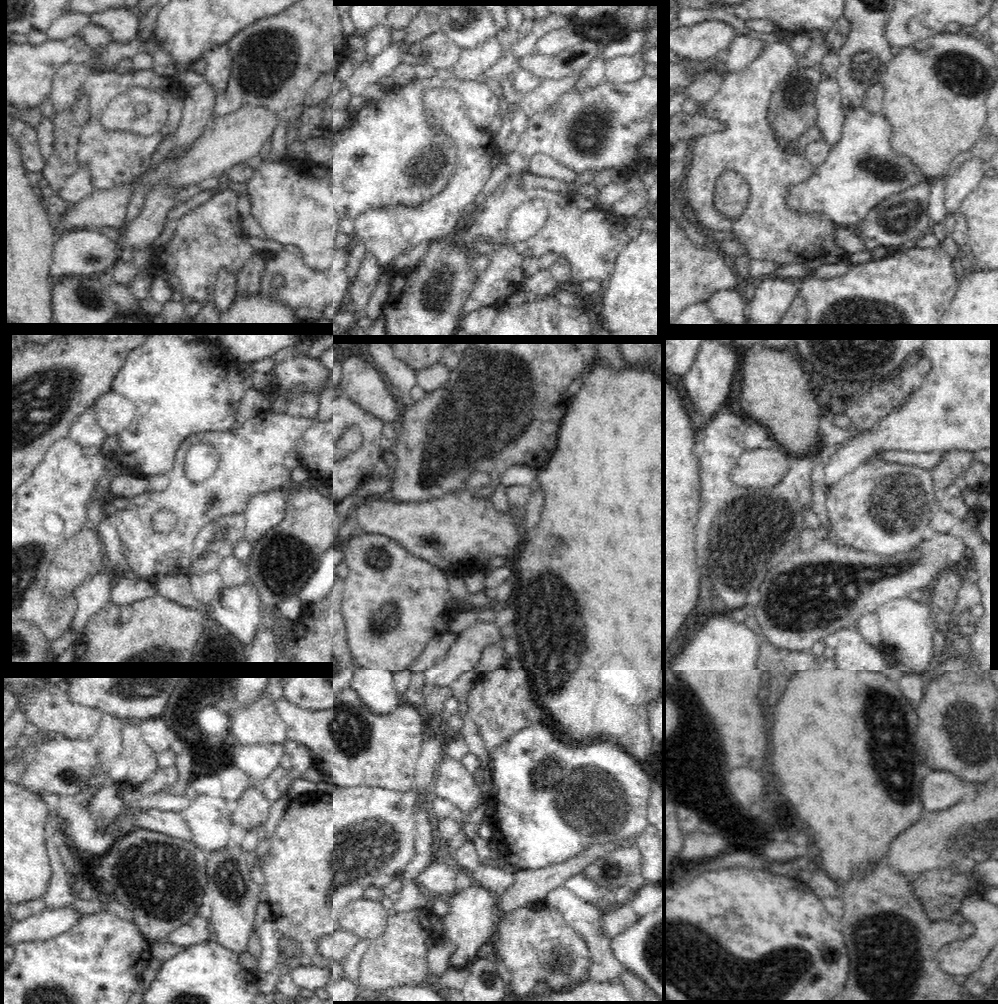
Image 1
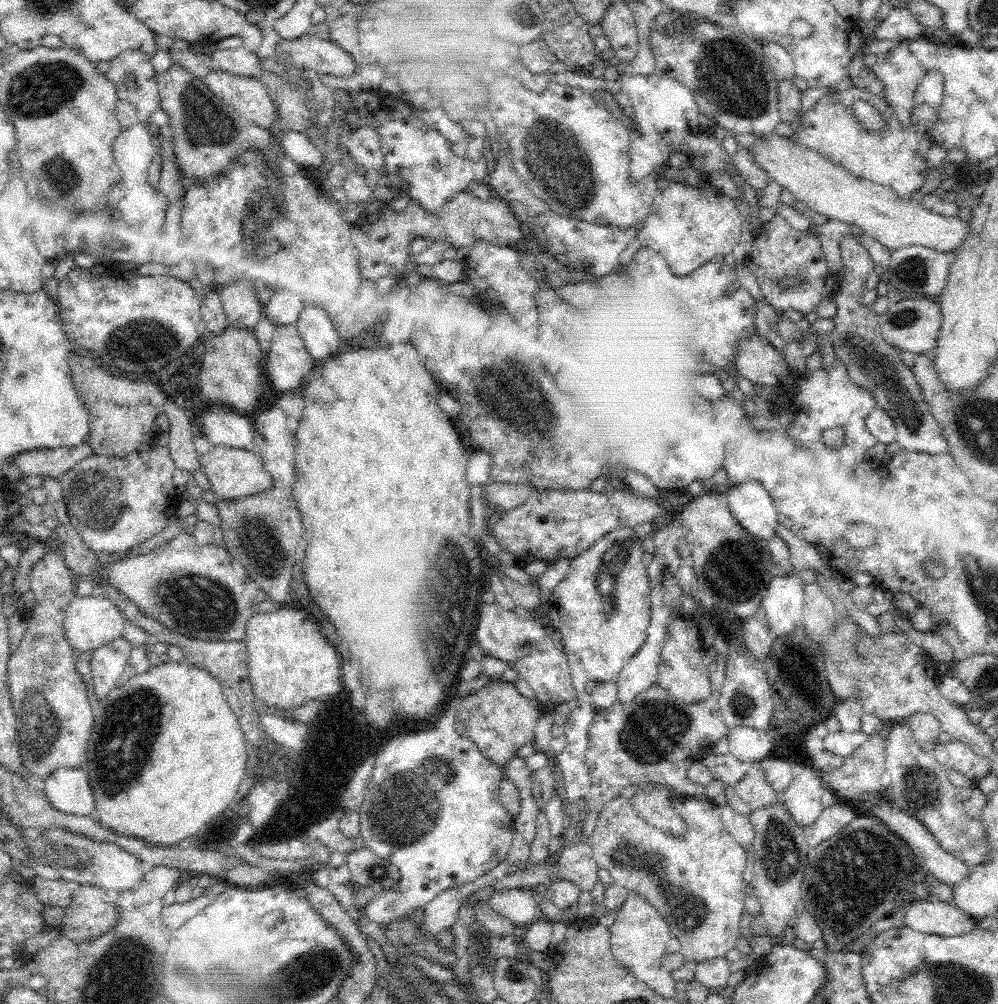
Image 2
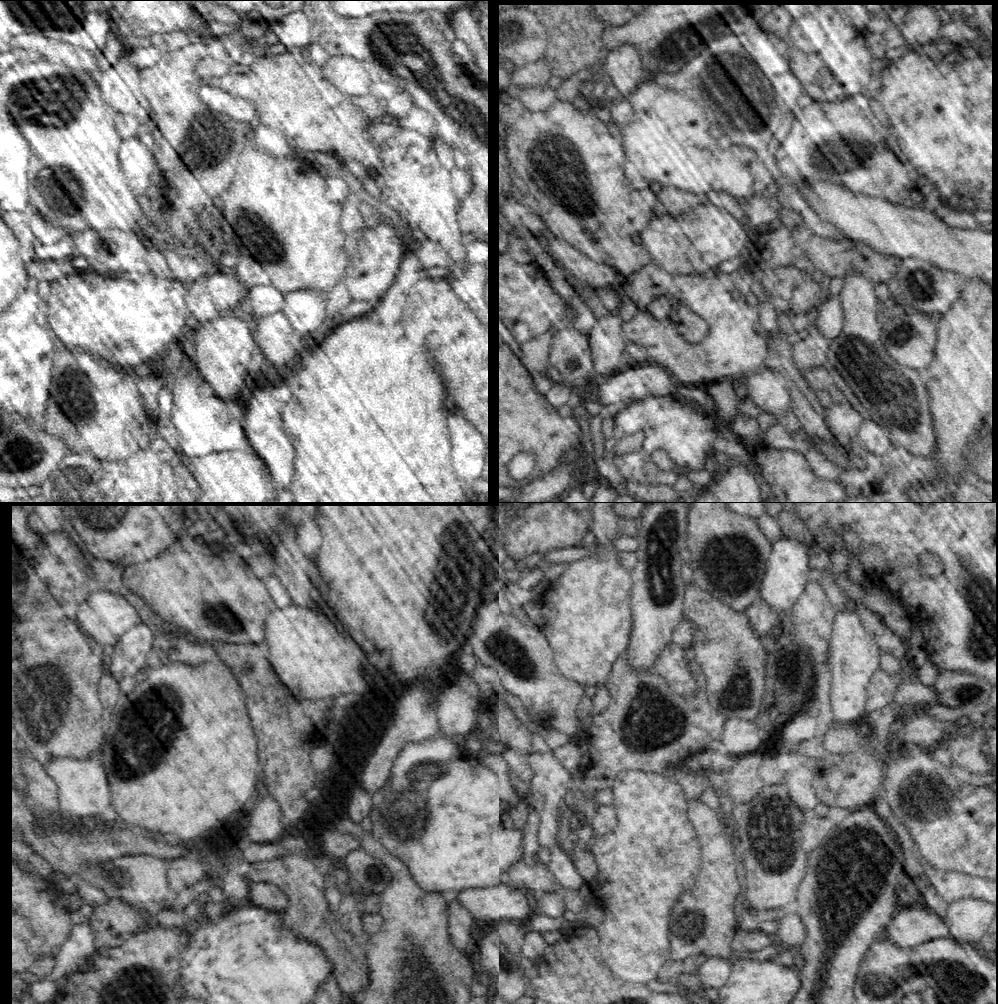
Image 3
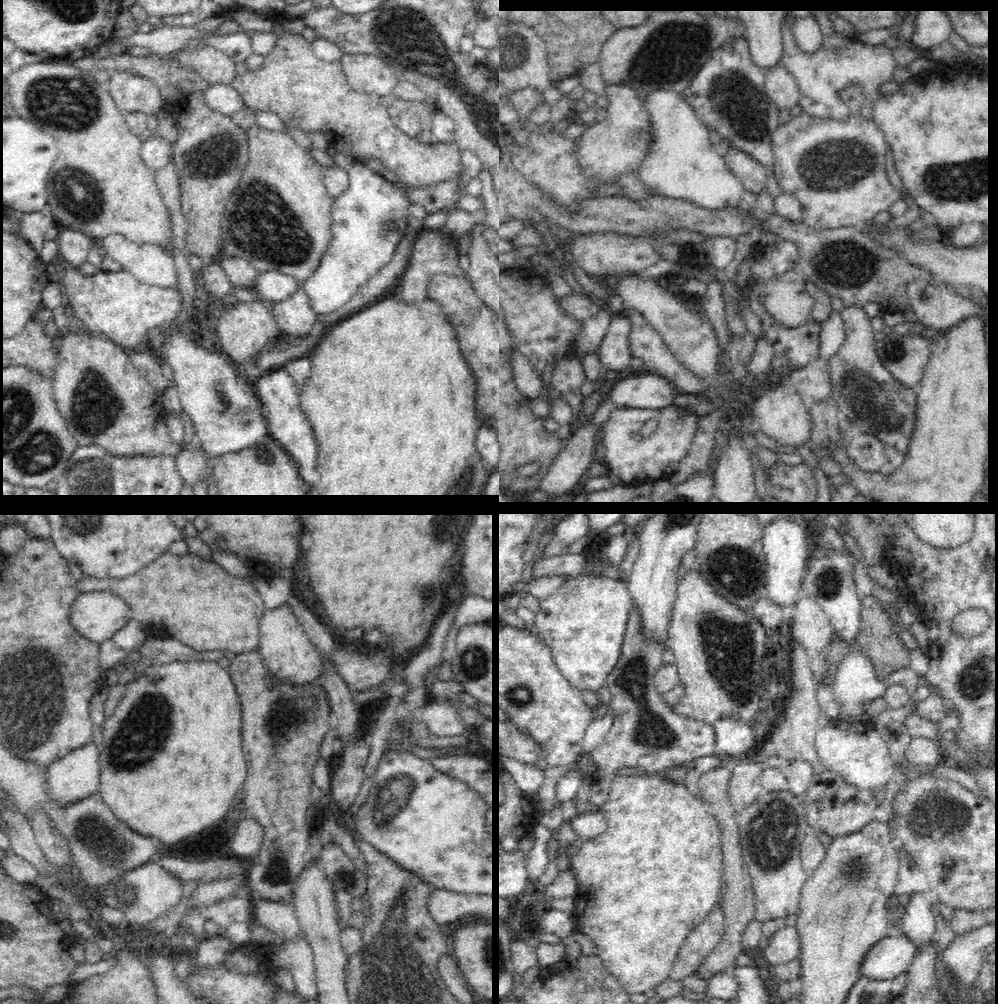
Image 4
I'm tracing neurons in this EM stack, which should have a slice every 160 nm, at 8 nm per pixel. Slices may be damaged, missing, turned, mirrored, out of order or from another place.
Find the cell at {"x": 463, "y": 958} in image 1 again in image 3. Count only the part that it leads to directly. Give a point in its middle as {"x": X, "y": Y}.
{"x": 498, "y": 903}

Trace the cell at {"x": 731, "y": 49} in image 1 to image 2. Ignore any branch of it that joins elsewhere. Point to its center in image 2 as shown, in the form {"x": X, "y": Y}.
{"x": 240, "y": 63}

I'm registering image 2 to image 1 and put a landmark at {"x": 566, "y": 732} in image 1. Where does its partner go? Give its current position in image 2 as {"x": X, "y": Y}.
{"x": 433, "y": 737}

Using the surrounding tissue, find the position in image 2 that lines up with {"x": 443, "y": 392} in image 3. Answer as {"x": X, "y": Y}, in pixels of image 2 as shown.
{"x": 460, "y": 393}

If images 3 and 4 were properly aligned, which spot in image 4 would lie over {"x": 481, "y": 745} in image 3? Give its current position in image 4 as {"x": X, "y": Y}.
{"x": 462, "y": 753}

